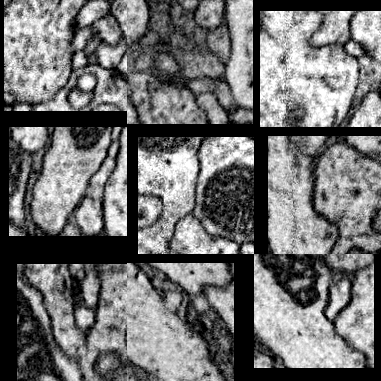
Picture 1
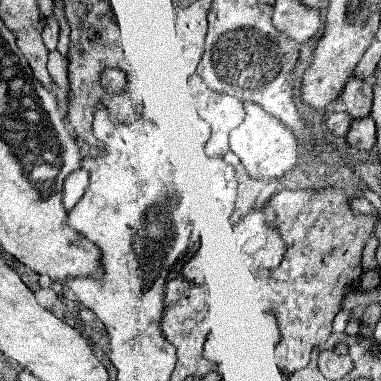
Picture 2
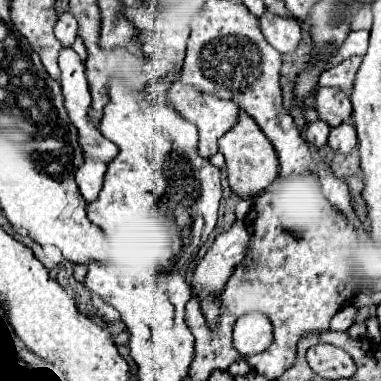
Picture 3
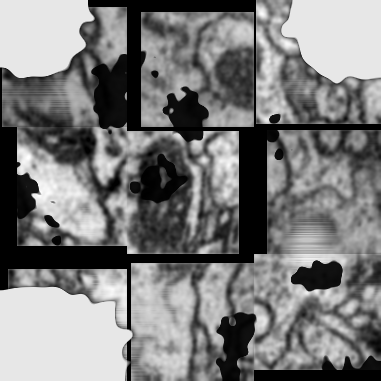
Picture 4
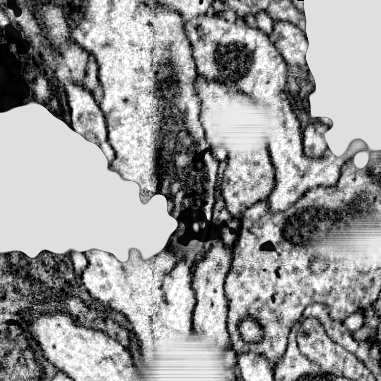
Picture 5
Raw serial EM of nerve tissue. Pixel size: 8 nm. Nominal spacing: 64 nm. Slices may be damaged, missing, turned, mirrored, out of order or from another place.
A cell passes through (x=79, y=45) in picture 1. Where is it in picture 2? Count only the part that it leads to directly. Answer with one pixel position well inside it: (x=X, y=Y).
(x=354, y=300)

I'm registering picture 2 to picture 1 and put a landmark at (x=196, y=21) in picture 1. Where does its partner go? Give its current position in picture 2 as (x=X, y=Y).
(x=347, y=144)

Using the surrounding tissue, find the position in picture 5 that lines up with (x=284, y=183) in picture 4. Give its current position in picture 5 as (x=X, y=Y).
(x=271, y=181)

